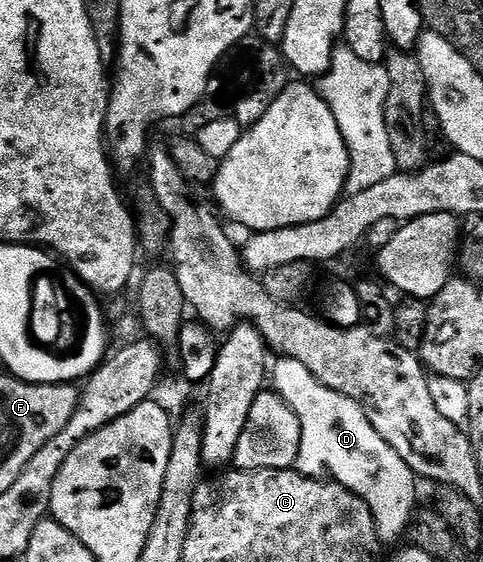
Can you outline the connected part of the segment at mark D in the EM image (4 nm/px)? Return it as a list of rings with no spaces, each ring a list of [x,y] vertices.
[[[280,358],[278,362],[269,375],[270,382],[275,382],[273,390],[297,413],[297,421],[301,423],[301,449],[294,470],[312,477],[328,475],[361,497],[373,513],[380,544],[402,540],[417,510],[415,472],[397,457],[352,399],[317,381],[301,361]]]

